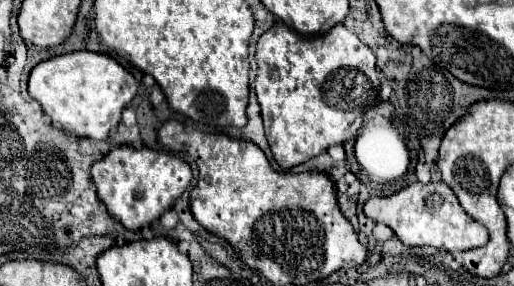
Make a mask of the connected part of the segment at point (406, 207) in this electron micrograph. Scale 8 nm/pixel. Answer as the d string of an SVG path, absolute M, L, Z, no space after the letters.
M417 181L391 197L371 197L363 205L363 213L377 223L389 225L407 247L431 245L445 251L467 251L473 247L483 247L489 241L489 231L463 211L457 195L443 181L433 181L427 185Z

